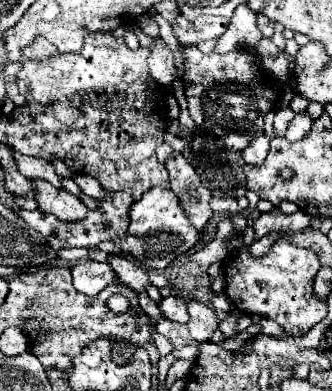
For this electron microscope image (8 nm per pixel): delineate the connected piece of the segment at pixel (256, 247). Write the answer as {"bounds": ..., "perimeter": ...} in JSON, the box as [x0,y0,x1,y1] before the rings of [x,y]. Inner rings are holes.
{"bounds":[250,233,280,257],"perimeter":[[[271,233],[258,241],[254,241],[250,245],[250,254],[255,257],[267,254],[271,245],[278,239],[279,236],[280,234],[278,233]]]}

